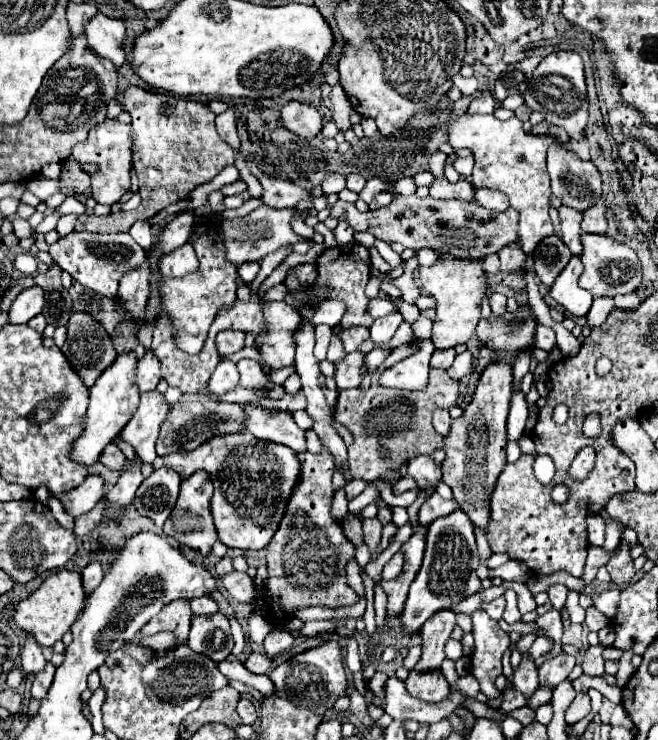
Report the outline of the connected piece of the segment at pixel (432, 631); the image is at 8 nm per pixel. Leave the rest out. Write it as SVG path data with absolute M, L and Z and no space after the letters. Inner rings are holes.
M441 609L433 617L429 617L421 629L423 637L423 655L419 663L415 665L417 671L429 671L429 669L439 669L445 653L443 647L455 627L455 613L451 609Z

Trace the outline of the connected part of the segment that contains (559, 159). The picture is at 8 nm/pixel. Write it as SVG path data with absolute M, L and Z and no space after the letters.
M557 139L547 153L551 191L565 207L585 211L601 197L601 175L591 161L579 159L567 145Z

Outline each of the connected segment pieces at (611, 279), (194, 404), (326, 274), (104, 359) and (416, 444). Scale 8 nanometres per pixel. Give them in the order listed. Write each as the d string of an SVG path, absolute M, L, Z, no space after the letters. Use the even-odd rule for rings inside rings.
M581 235L583 241L583 255L581 261L585 265L583 275L579 279L579 287L587 289L593 297L617 297L631 293L641 283L641 263L635 255L635 251L619 241L615 241L609 235Z
M183 395L179 403L171 405L171 413L161 427L161 435L157 439L157 455L167 455L175 451L193 451L209 437L225 435L225 433L243 433L245 431L245 413L241 413L241 405L237 403L219 403L207 395Z
M351 243L345 247L331 247L325 249L317 263L317 281L313 283L313 287L325 287L329 291L329 299L337 299L343 301L347 305L347 311L343 315L343 319L339 321L339 325L333 327L333 337L329 343L329 353L327 353L327 361L331 363L339 363L343 361L343 357L347 355L343 349L343 341L339 341L339 333L341 329L349 329L353 325L371 325L373 317L367 313L367 303L369 297L365 295L365 285L369 281L369 273L371 273L371 261L369 261L369 249L359 245L359 243Z
M75 311L71 315L67 323L67 341L61 351L87 387L91 387L101 371L117 357L113 339L89 311Z
M411 343L395 347L391 351L391 355L383 361L383 365L373 373L373 383L367 391L363 391L361 387L339 391L333 419L339 425L345 425L353 435L353 445L349 445L349 469L351 469L353 477L371 481L371 479L381 477L389 471L401 471L401 465L411 461L417 455L431 455L443 447L443 437L433 429L433 411L435 409L451 409L457 405L459 381L451 379L445 369L431 367L429 383L421 391L391 389L391 387L383 387L379 383L379 377L387 367L413 355L415 351L417 351L417 347ZM383 429L389 429L387 435L383 435ZM387 445L391 445L391 447L383 455L381 447L387 447Z

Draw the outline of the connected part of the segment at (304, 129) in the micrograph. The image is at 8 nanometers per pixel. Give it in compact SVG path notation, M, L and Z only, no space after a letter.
M291 101L281 109L281 123L301 137L315 137L323 129L323 119L313 105Z

